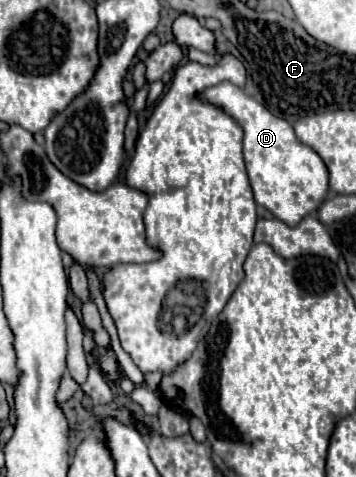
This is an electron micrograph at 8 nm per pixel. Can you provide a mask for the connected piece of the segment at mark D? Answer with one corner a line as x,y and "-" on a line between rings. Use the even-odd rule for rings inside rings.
221,82
205,90
203,98
215,106
221,106
229,116
233,116
243,132
243,156
255,202
267,208
277,220
297,226
301,218
317,212
329,194
329,172
321,156
307,144
301,144
287,120
273,116
257,100
253,100
245,90
231,82

